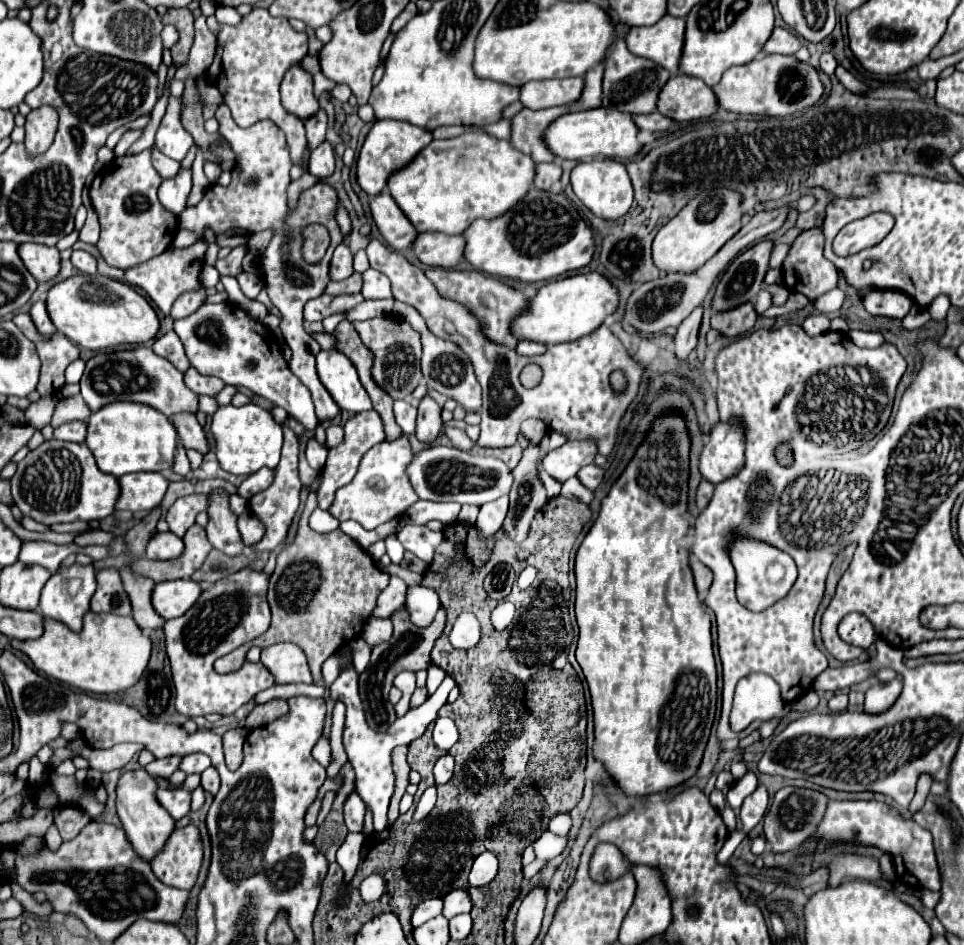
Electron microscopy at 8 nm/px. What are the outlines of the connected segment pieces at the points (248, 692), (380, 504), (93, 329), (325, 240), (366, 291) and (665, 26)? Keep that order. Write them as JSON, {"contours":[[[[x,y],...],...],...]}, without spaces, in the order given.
{"contours":[[[[242,569],[234,575],[228,575],[226,579],[214,583],[210,589],[202,593],[202,597],[178,619],[168,619],[164,623],[164,635],[166,635],[166,651],[172,665],[172,681],[176,687],[176,711],[188,719],[208,715],[208,713],[220,713],[220,715],[234,715],[244,703],[248,703],[256,693],[268,689],[274,685],[272,675],[262,663],[244,661],[244,665],[232,673],[220,675],[214,671],[214,661],[224,657],[226,653],[232,653],[234,649],[242,647],[244,643],[256,639],[270,627],[270,607],[266,601],[266,589],[268,589],[268,577],[264,573],[256,573],[250,569]]],[[[404,435],[398,437],[396,441],[382,441],[380,445],[374,445],[362,457],[356,477],[336,493],[330,513],[338,521],[354,519],[364,529],[376,529],[378,525],[382,525],[386,521],[404,517],[408,507],[412,507],[420,499],[420,497],[416,497],[416,493],[404,473],[404,467],[410,463],[410,459],[412,459],[412,449]]],[[[76,275],[52,285],[46,309],[58,333],[82,349],[102,351],[118,345],[140,345],[158,333],[158,317],[150,303],[130,285],[106,275]]],[[[308,225],[308,229],[304,229],[304,239],[304,259],[310,263],[320,261],[330,243],[328,231],[322,225]]],[[[368,269],[362,273],[362,279],[364,279],[364,285],[362,285],[362,295],[366,299],[382,299],[382,287],[386,281],[382,281],[382,273],[376,271],[376,269]]],[[[666,15],[652,27],[632,27],[626,43],[634,55],[656,61],[672,75],[680,71],[686,21]]]]}

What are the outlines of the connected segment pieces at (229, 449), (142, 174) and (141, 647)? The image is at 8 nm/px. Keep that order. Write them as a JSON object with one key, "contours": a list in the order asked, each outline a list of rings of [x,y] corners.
{"contours":[[[[224,405],[218,407],[212,415],[210,431],[216,441],[216,457],[220,461],[220,467],[234,475],[252,475],[262,467],[276,467],[280,461],[280,449],[282,449],[282,425],[278,425],[272,415],[254,405]]],[[[146,149],[138,155],[114,157],[98,171],[90,185],[90,199],[102,227],[96,247],[108,265],[130,269],[164,253],[170,247],[178,225],[176,217],[168,213],[156,197],[160,183],[162,179],[152,167],[152,149]]],[[[88,611],[80,633],[68,631],[68,627],[62,625],[60,621],[46,619],[42,637],[28,641],[14,639],[12,647],[24,651],[32,659],[34,667],[46,677],[58,679],[86,693],[108,695],[108,693],[120,693],[136,685],[136,681],[142,677],[148,665],[152,641],[148,635],[142,633],[136,621],[132,621],[132,617]]]]}

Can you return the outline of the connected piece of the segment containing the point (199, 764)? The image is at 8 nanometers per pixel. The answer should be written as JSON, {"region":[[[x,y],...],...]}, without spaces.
{"region":[[[202,753],[184,755],[180,761],[180,771],[184,773],[202,773],[206,767],[210,767],[210,759]]]}

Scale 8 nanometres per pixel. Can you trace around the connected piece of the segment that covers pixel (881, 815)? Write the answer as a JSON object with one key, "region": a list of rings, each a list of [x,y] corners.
{"region":[[[830,801],[826,815],[814,835],[826,841],[852,841],[876,845],[892,855],[898,877],[910,873],[914,875],[914,887],[922,885],[932,891],[940,889],[940,873],[932,847],[932,835],[922,829],[916,821],[902,819],[900,813],[890,805],[878,801]]]}

